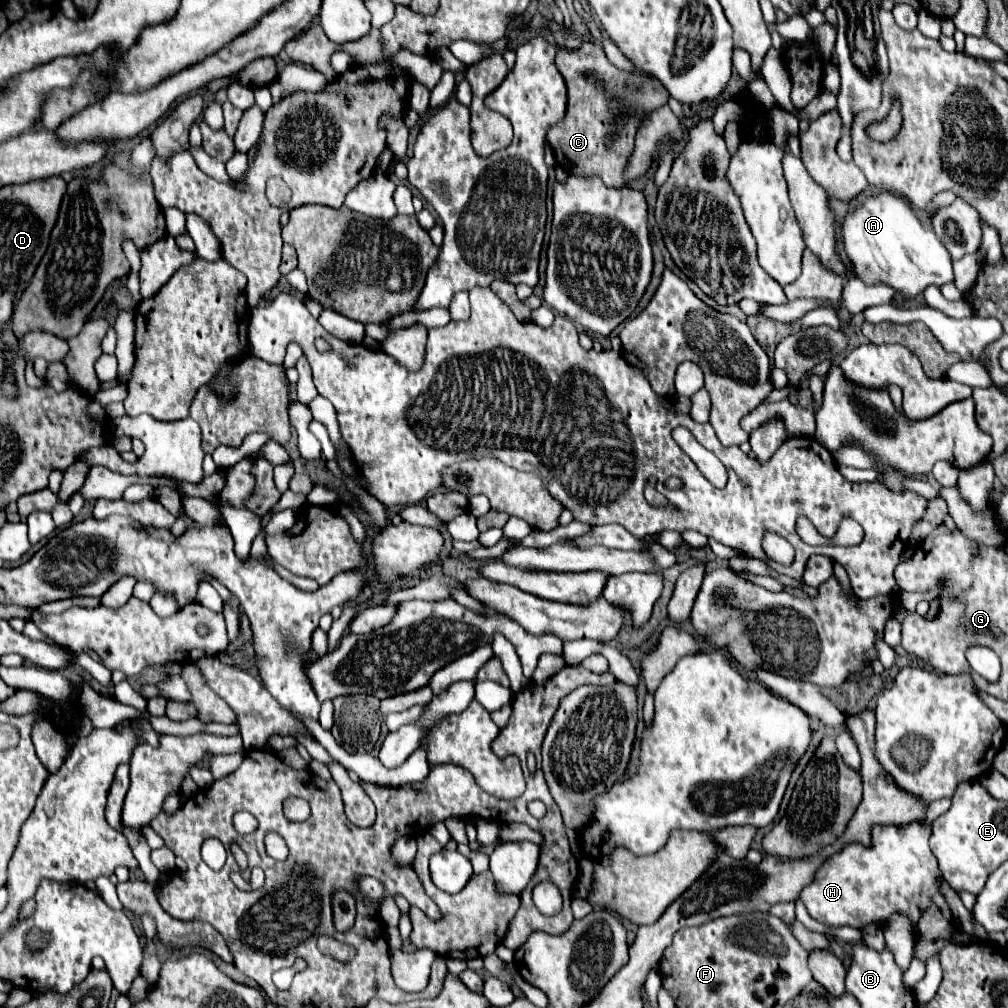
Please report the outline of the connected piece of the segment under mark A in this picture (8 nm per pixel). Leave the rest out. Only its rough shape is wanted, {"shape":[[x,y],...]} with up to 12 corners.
{"shape":[[879,192],[839,230],[865,284],[913,300],[951,256],[905,196]]}

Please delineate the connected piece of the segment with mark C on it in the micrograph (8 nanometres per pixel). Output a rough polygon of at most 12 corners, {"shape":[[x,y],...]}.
{"shape":[[591,42],[559,52],[567,112],[547,130],[557,166],[623,186],[655,78]]}

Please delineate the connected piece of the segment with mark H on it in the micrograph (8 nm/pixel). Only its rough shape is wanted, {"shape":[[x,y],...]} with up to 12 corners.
{"shape":[[929,826],[875,828],[801,892],[825,926],[905,914],[925,962],[949,944]]}

